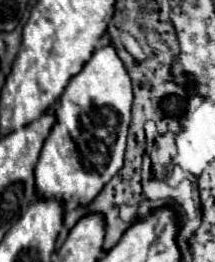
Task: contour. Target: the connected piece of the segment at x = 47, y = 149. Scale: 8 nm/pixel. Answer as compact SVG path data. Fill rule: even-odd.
M105 43L101 49L97 49L91 55L91 59L83 65L81 73L77 73L69 81L69 85L65 87L59 99L59 105L55 109L57 123L43 145L39 163L35 167L35 185L39 195L47 199L59 199L63 203L69 203L71 199L79 203L89 203L103 189L103 185L123 165L125 139L127 139L127 129L131 119L131 101L133 101L133 91L131 91L129 73L123 61L119 59L115 47L111 43Z

